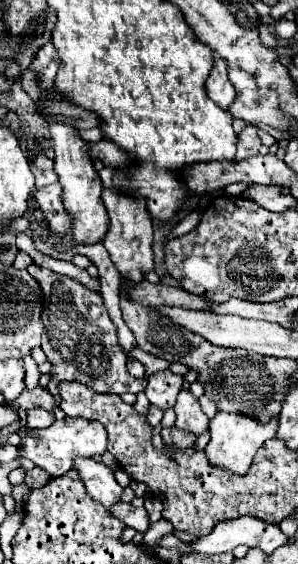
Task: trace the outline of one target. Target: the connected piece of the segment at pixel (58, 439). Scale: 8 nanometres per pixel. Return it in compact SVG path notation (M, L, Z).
M63 418L55 420L49 428L43 430L27 430L25 444L21 448L23 456L33 460L39 468L47 470L49 476L61 476L73 468L75 458L95 458L103 456L107 450L107 430L99 422L83 420L83 418Z

